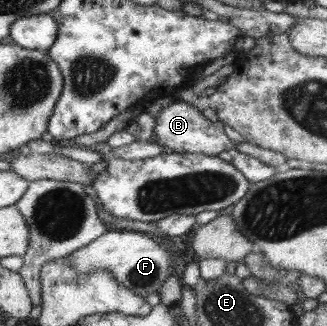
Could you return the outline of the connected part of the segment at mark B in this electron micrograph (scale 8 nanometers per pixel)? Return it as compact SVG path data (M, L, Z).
M175 98L171 104L157 115L154 137L150 141L169 147L173 153L194 153L215 157L225 150L234 152L236 143L225 134L223 126L224 123L219 120L211 122L211 120L205 118L202 112L192 104Z

